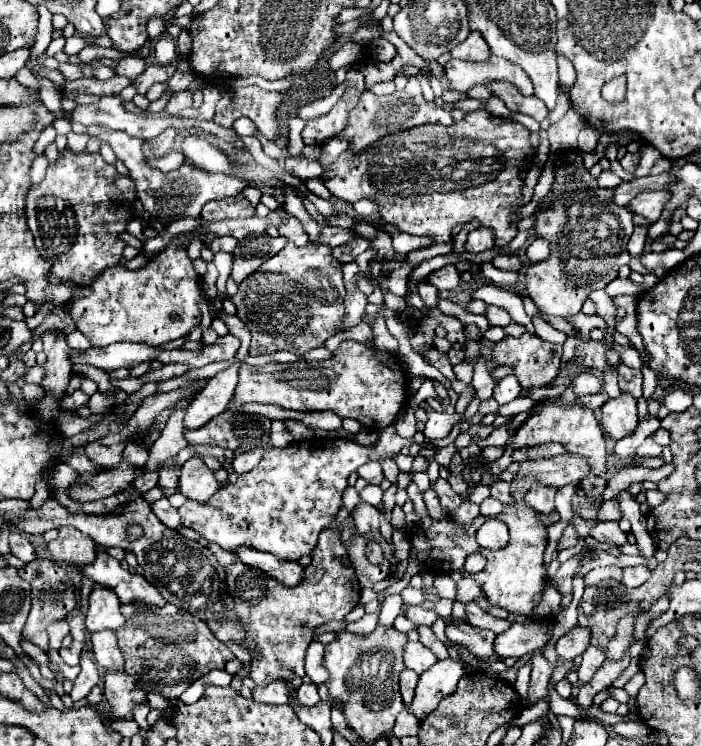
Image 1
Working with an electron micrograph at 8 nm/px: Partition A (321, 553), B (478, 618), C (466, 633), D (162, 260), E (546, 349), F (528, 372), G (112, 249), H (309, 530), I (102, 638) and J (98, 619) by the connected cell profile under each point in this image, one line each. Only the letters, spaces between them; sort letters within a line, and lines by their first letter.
A
B
C
D
E F
G
H
I
J

